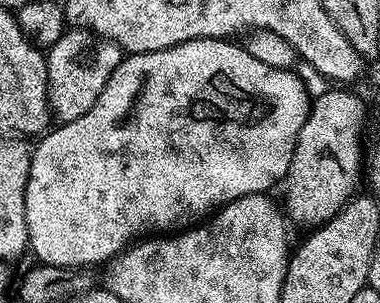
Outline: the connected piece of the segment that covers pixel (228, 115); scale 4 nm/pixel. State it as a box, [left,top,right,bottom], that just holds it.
[24,38,312,269]

